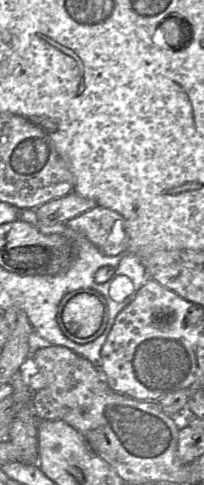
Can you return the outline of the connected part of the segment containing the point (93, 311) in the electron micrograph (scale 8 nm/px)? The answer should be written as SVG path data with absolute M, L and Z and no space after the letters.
M82 293L68 301L61 320L68 333L75 337L87 338L96 332L99 337L107 325L107 308L103 297Z

